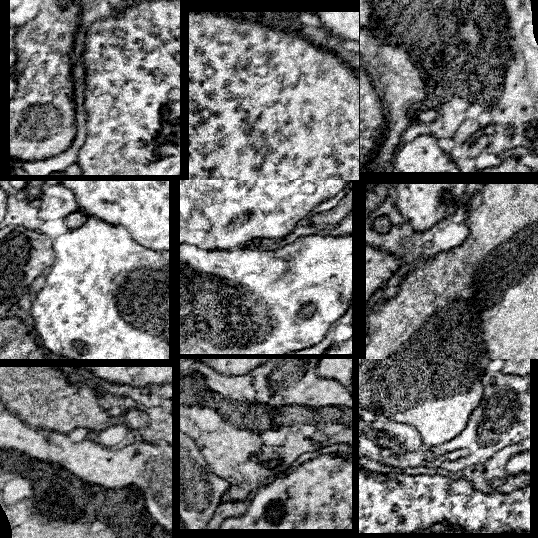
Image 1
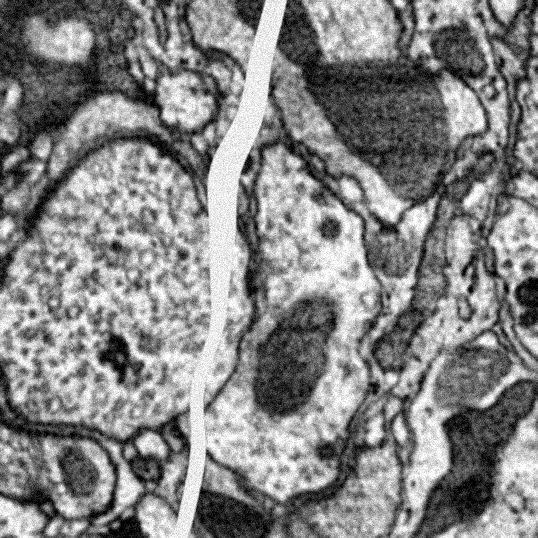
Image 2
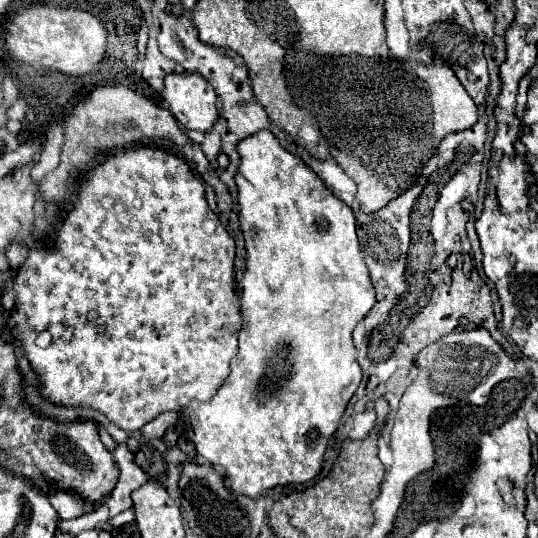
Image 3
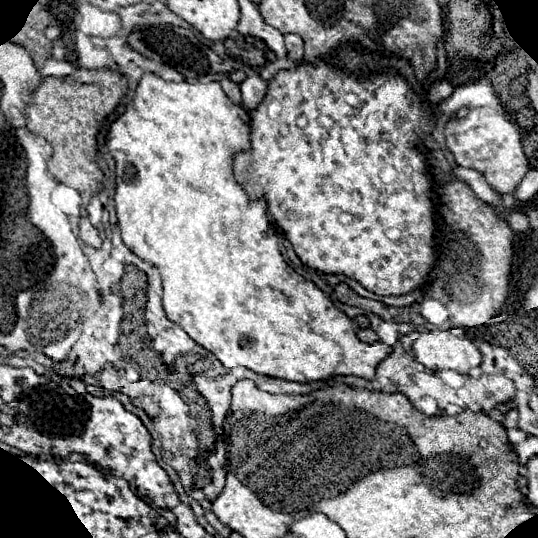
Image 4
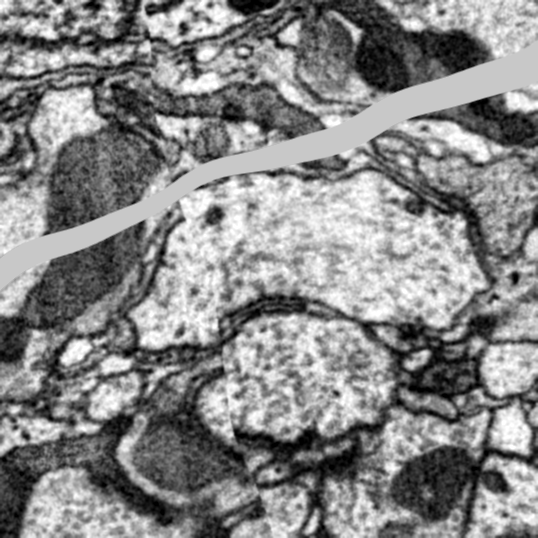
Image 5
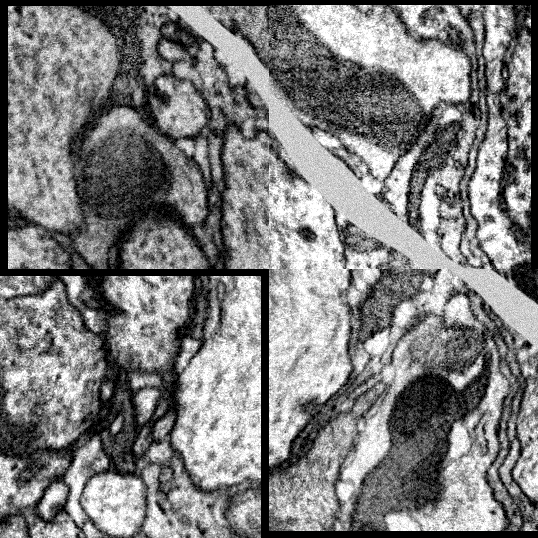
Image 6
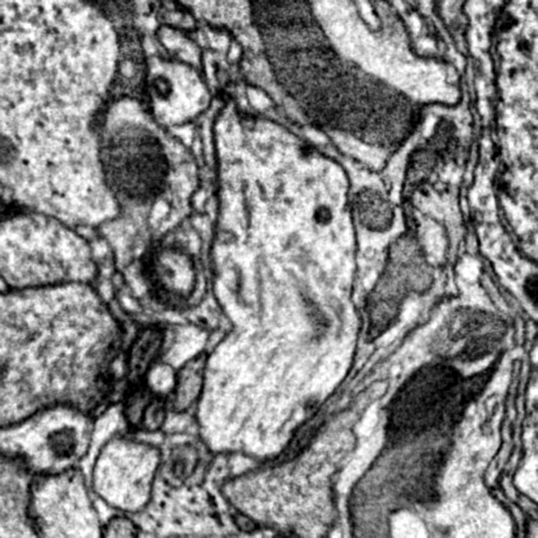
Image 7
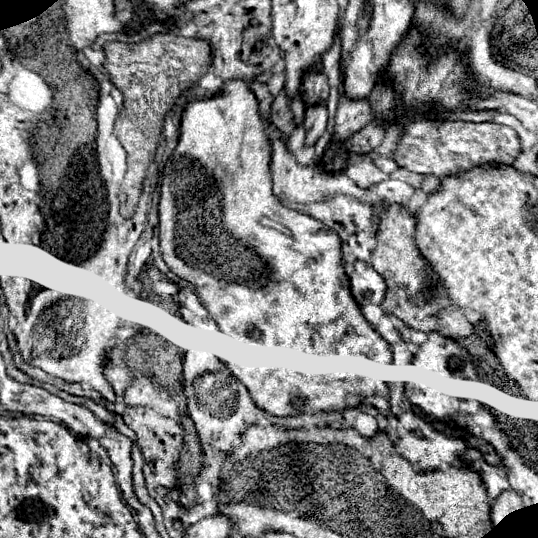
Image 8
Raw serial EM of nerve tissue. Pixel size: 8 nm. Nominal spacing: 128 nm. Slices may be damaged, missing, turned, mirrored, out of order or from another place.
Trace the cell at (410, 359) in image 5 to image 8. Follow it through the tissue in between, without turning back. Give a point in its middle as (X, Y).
(315, 119)

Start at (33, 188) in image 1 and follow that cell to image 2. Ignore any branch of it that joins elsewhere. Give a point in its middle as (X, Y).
(146, 469)

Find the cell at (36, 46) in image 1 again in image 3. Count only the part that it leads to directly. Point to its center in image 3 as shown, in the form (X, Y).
(54, 456)

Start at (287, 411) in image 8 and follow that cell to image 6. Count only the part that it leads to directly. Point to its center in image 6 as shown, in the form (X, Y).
(277, 355)

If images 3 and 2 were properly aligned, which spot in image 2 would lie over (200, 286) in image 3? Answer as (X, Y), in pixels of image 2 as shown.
(191, 284)

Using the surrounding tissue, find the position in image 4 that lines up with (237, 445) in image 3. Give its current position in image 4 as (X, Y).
(177, 112)

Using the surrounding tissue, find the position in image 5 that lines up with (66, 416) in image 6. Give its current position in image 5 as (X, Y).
(422, 439)

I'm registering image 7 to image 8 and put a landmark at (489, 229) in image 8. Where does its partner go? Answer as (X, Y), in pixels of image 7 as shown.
(70, 184)

